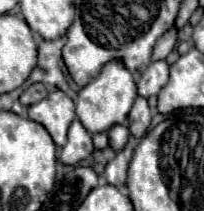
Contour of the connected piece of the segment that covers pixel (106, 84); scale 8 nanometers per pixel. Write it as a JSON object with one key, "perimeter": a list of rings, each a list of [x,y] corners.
{"perimeter":[[[117,61],[107,63],[103,67],[101,75],[79,91],[77,117],[91,135],[109,131],[113,125],[123,125],[127,121],[127,115],[131,111],[131,105],[133,105],[135,97],[137,97],[137,87],[135,87],[133,75],[129,71],[125,71],[125,67]]]}

